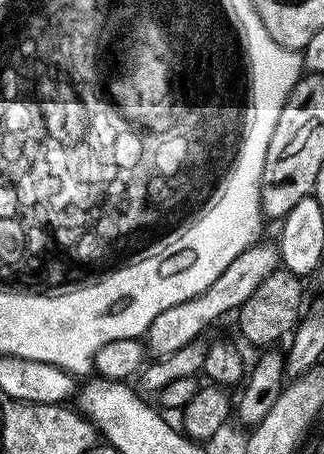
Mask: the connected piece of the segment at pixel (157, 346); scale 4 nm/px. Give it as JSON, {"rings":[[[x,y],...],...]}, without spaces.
{"rings":[[[258,242],[243,250],[243,254],[239,254],[239,258],[235,258],[235,262],[231,262],[231,266],[227,266],[227,270],[223,270],[223,274],[219,274],[219,278],[215,278],[215,282],[211,282],[207,290],[203,290],[203,294],[187,302],[179,302],[171,306],[171,310],[163,310],[163,314],[159,314],[159,318],[155,318],[149,327],[148,351],[157,358],[175,354],[175,350],[180,350],[182,346],[187,346],[193,340],[204,337],[204,332],[216,320],[223,319],[228,312],[229,315],[236,313],[237,309],[243,306],[243,302],[247,302],[247,298],[255,294],[259,282],[263,282],[267,274],[277,271],[282,263],[278,245],[273,242],[265,243]]]}

